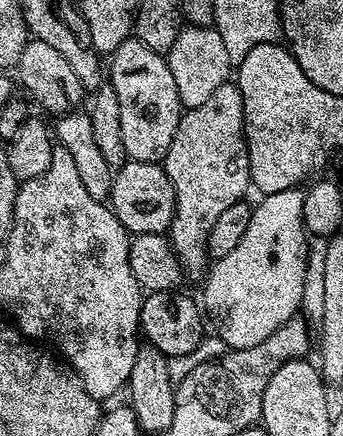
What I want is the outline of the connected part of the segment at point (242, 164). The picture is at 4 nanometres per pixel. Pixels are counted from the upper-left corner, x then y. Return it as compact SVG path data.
M234 83L218 87L202 107L181 112L174 143L170 143L170 151L166 151L162 164L176 192L176 215L172 219L170 240L185 274L199 278L210 265L210 227L214 227L226 207L234 207L250 189L242 95Z

